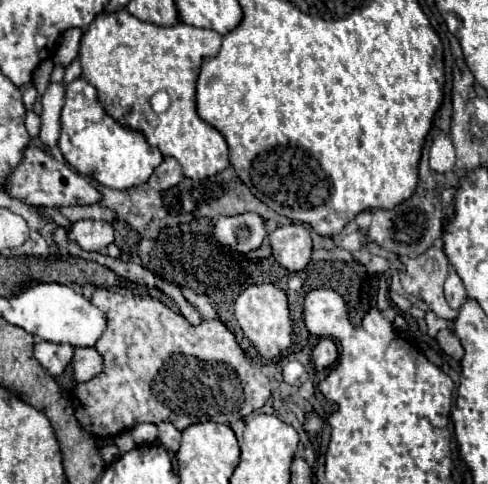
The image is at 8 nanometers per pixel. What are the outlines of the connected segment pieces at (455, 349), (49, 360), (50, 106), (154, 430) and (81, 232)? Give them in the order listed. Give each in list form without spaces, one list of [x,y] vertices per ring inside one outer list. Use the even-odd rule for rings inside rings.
[[[442,329],[442,331],[438,331],[436,341],[438,341],[440,349],[442,349],[446,355],[450,355],[450,357],[454,357],[454,359],[462,359],[464,349],[462,349],[460,339],[456,337],[456,333],[454,333],[452,329]]]
[[[38,341],[34,345],[34,357],[54,377],[58,377],[66,369],[66,365],[72,361],[72,355],[74,355],[74,349],[64,343]]]
[[[52,83],[42,95],[42,129],[40,141],[46,147],[56,147],[60,137],[60,109],[64,105],[64,85]]]
[[[140,423],[132,429],[136,443],[154,443],[158,439],[158,427],[154,423]]]
[[[76,221],[68,231],[68,239],[84,251],[102,251],[114,241],[114,229],[108,221]]]

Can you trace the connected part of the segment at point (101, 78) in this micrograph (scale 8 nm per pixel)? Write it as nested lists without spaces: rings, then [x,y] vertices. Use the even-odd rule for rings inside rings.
[[[120,9],[110,15],[96,15],[96,19],[88,25],[80,41],[80,63],[82,63],[82,77],[98,87],[98,99],[104,109],[122,125],[142,131],[146,141],[152,147],[158,147],[162,155],[170,155],[178,159],[182,171],[190,179],[204,179],[212,177],[228,167],[228,145],[226,139],[218,129],[202,121],[196,113],[196,81],[202,67],[202,61],[214,57],[220,51],[222,35],[212,29],[198,29],[186,23],[178,23],[174,27],[158,27],[154,23],[146,23],[130,15],[126,9]],[[158,91],[168,91],[172,105],[166,113],[156,115],[150,107],[150,97]]]

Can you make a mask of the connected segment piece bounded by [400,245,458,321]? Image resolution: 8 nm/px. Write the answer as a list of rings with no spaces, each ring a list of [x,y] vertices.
[[[434,245],[416,259],[400,259],[400,281],[404,291],[424,299],[438,317],[454,321],[458,311],[446,303],[442,293],[448,273],[450,263],[442,245]]]

